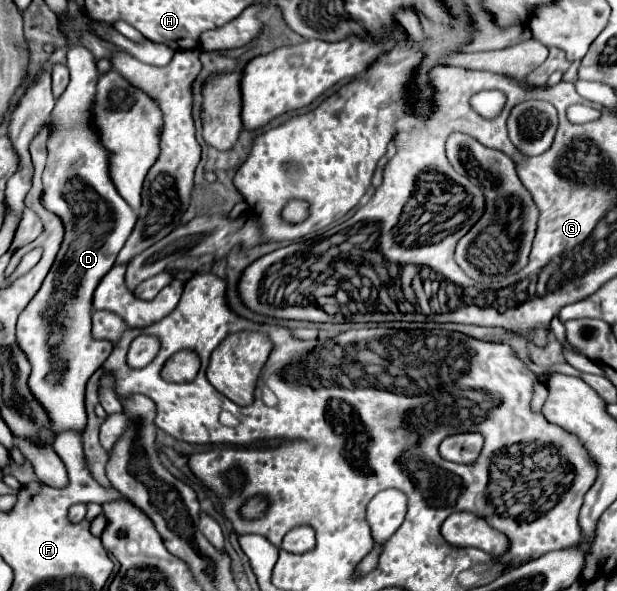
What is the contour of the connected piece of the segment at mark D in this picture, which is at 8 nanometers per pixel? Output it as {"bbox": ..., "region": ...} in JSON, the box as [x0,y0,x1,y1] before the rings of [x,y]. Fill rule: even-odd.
{"bbox":[17,35,137,435],"region":[[[71,35],[67,67],[71,73],[69,85],[65,93],[57,97],[51,113],[49,157],[43,171],[41,197],[43,207],[63,221],[65,235],[41,289],[17,321],[19,347],[33,367],[29,387],[51,415],[57,435],[65,429],[83,429],[87,423],[83,405],[85,385],[113,351],[109,341],[91,337],[93,291],[101,277],[115,265],[117,253],[137,221],[135,211],[115,191],[107,173],[109,153],[101,147],[95,129],[89,125],[99,71],[95,57],[77,43],[75,35]]]}

